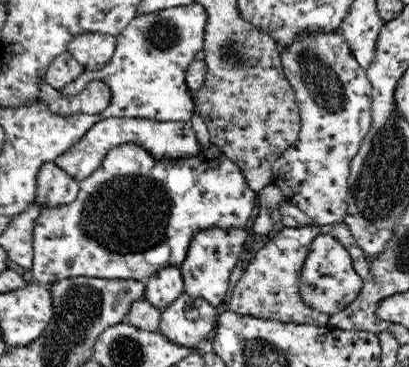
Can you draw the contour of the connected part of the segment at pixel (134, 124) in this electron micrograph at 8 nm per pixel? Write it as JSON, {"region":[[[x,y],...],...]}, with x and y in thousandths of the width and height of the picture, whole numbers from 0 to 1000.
{"region":[[[259,322],[230,338],[186,392],[130,433],[139,452],[191,496],[210,488],[249,450],[254,425],[286,395],[330,390],[350,401],[381,436],[479,428],[489,395],[462,332],[381,330],[347,322]]]}

